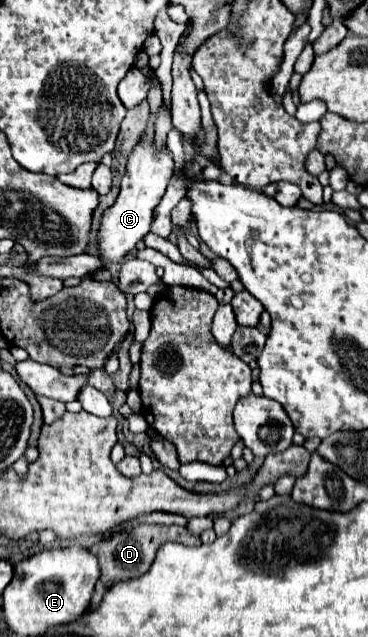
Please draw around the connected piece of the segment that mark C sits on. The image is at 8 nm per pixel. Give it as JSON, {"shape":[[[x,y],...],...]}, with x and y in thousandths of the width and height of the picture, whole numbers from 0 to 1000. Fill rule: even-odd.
{"shape":[[[386,209],[348,246],[348,259],[342,259],[342,272],[332,278],[321,312],[299,328],[283,331],[283,341],[277,341],[272,400],[266,403],[283,413],[326,413],[332,403],[348,394],[359,394],[370,388],[370,381],[386,378],[386,372],[408,363],[418,325],[435,319],[435,312],[451,300],[451,290],[467,281],[467,265],[473,265],[473,253],[467,253],[457,231],[451,228],[429,231],[418,215],[402,215],[397,209]]]}

